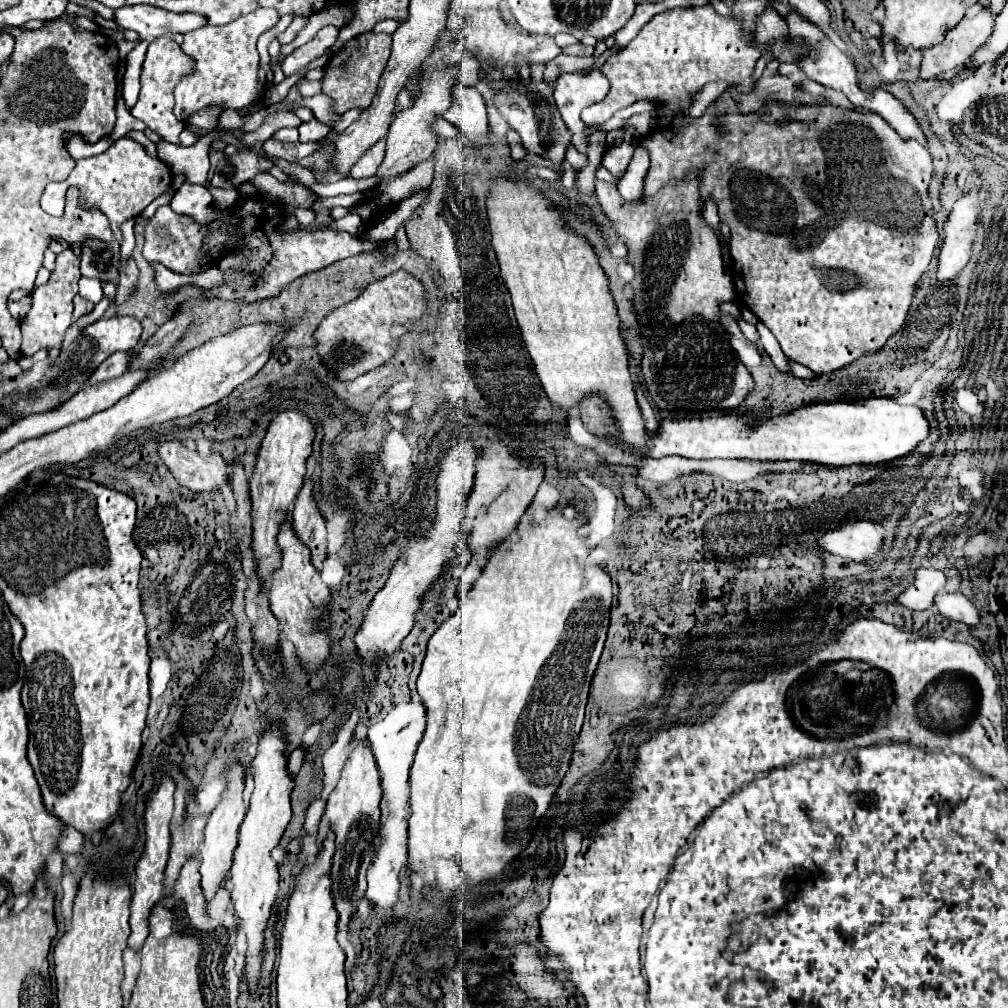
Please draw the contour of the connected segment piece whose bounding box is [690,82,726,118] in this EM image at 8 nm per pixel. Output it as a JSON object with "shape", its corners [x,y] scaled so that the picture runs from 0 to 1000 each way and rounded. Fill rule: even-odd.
{"shape":[[[706,81],[706,83],[700,83],[700,85],[690,93],[688,105],[685,107],[685,115],[687,115],[687,117],[696,115],[698,109],[700,109],[700,105],[706,103],[706,101],[718,91],[718,87],[720,87],[720,81]]]}

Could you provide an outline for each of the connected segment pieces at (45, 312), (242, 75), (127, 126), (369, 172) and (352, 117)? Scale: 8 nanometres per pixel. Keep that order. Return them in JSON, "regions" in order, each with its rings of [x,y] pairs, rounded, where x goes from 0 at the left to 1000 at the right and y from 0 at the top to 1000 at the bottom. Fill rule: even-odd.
{"regions":[[[[65,246],[56,256],[56,268],[50,274],[50,280],[46,284],[34,286],[32,290],[32,306],[26,312],[26,315],[20,319],[22,325],[22,345],[20,349],[24,353],[34,353],[38,347],[50,347],[50,353],[54,355],[63,339],[65,327],[71,323],[71,298],[77,292],[77,278],[79,278],[79,256]]],[[[256,8],[254,12],[248,12],[246,16],[240,16],[230,24],[200,26],[196,30],[183,34],[181,50],[194,60],[194,73],[175,85],[173,115],[185,121],[187,115],[190,115],[190,111],[202,109],[210,103],[224,109],[224,107],[244,107],[256,101],[262,89],[256,79],[258,56],[254,50],[254,42],[258,34],[272,28],[276,20],[278,16],[272,8]]],[[[117,97],[115,101],[115,123],[113,123],[113,131],[111,131],[111,137],[119,137],[131,129],[145,129],[145,123],[137,117],[133,117],[129,113],[129,109],[123,105],[123,99]]],[[[377,139],[377,143],[371,143],[367,147],[367,151],[363,151],[357,157],[357,163],[353,163],[353,167],[349,167],[349,177],[357,179],[357,177],[371,175],[381,159],[381,153],[383,153],[383,139]]],[[[355,107],[344,110],[339,114],[339,119],[333,123],[333,125],[329,126],[329,130],[338,133],[349,121],[354,120],[357,117],[360,110],[361,109]]]]}

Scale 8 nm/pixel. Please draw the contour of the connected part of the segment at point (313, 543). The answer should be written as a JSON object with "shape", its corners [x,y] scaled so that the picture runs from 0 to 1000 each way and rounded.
{"shape":[[[306,474],[298,486],[298,492],[294,494],[294,504],[290,506],[290,526],[294,534],[308,544],[312,563],[319,565],[319,560],[325,552],[323,522],[310,496],[310,478]]]}

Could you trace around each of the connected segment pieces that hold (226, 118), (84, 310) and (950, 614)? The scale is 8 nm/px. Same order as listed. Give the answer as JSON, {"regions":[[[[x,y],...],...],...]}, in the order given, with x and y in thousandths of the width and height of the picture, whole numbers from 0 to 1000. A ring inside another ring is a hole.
{"regions":[[[[224,109],[224,111],[220,113],[220,117],[218,117],[216,127],[234,129],[234,127],[238,127],[238,125],[242,123],[242,119],[244,119],[244,115],[240,115],[236,109]]],[[[75,294],[75,298],[73,298],[73,317],[77,317],[79,313],[83,313],[83,312],[87,312],[91,308],[93,308],[93,302],[89,302],[83,296]]],[[[935,587],[933,591],[929,591],[929,601],[933,609],[940,615],[954,617],[962,623],[968,623],[972,619],[972,605],[966,601],[962,593],[958,593],[952,587],[946,587],[946,589]]]]}

